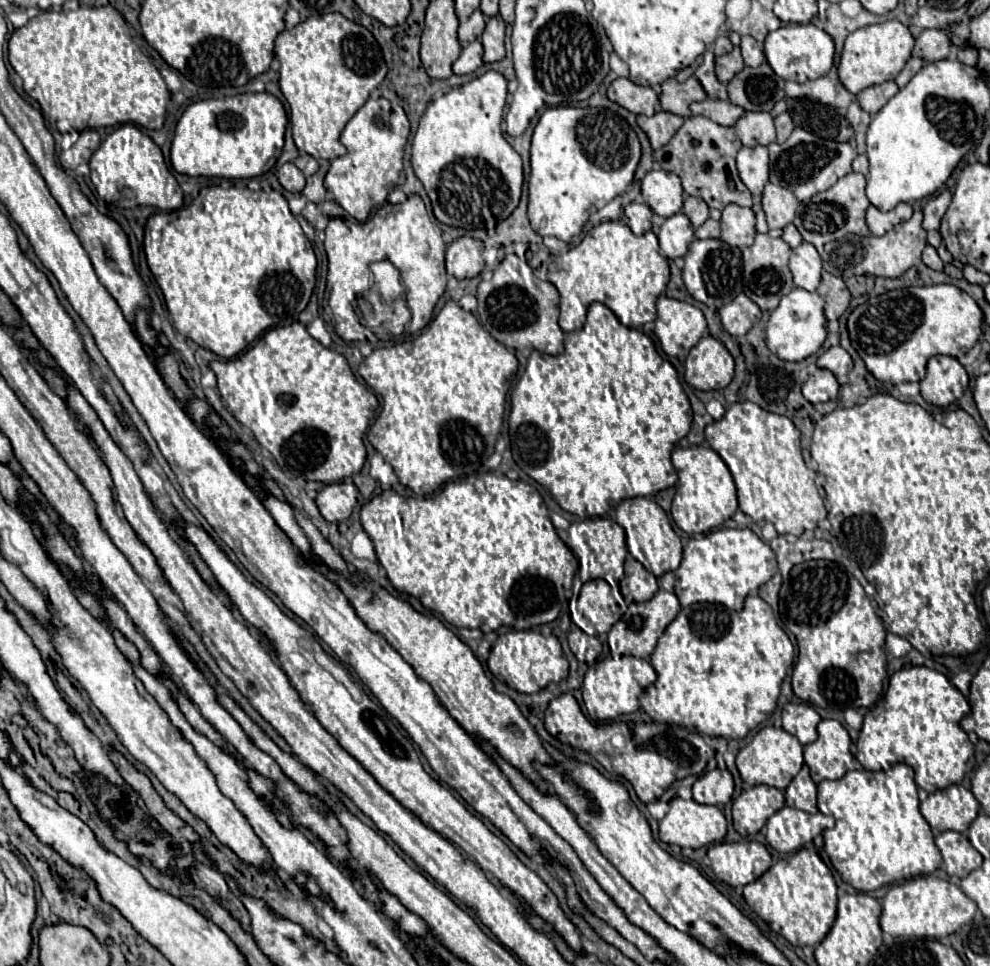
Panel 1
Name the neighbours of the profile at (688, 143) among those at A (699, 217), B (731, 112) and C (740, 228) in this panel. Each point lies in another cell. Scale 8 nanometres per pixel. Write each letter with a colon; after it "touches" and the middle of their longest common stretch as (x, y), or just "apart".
A: touches (700, 198)
B: touches (713, 120)
C: touches (735, 204)

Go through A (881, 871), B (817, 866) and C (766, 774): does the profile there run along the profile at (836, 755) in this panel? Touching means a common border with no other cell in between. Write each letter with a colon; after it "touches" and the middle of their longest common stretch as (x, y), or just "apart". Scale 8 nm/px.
A: touches (834, 779)
B: apart
C: touches (803, 754)

